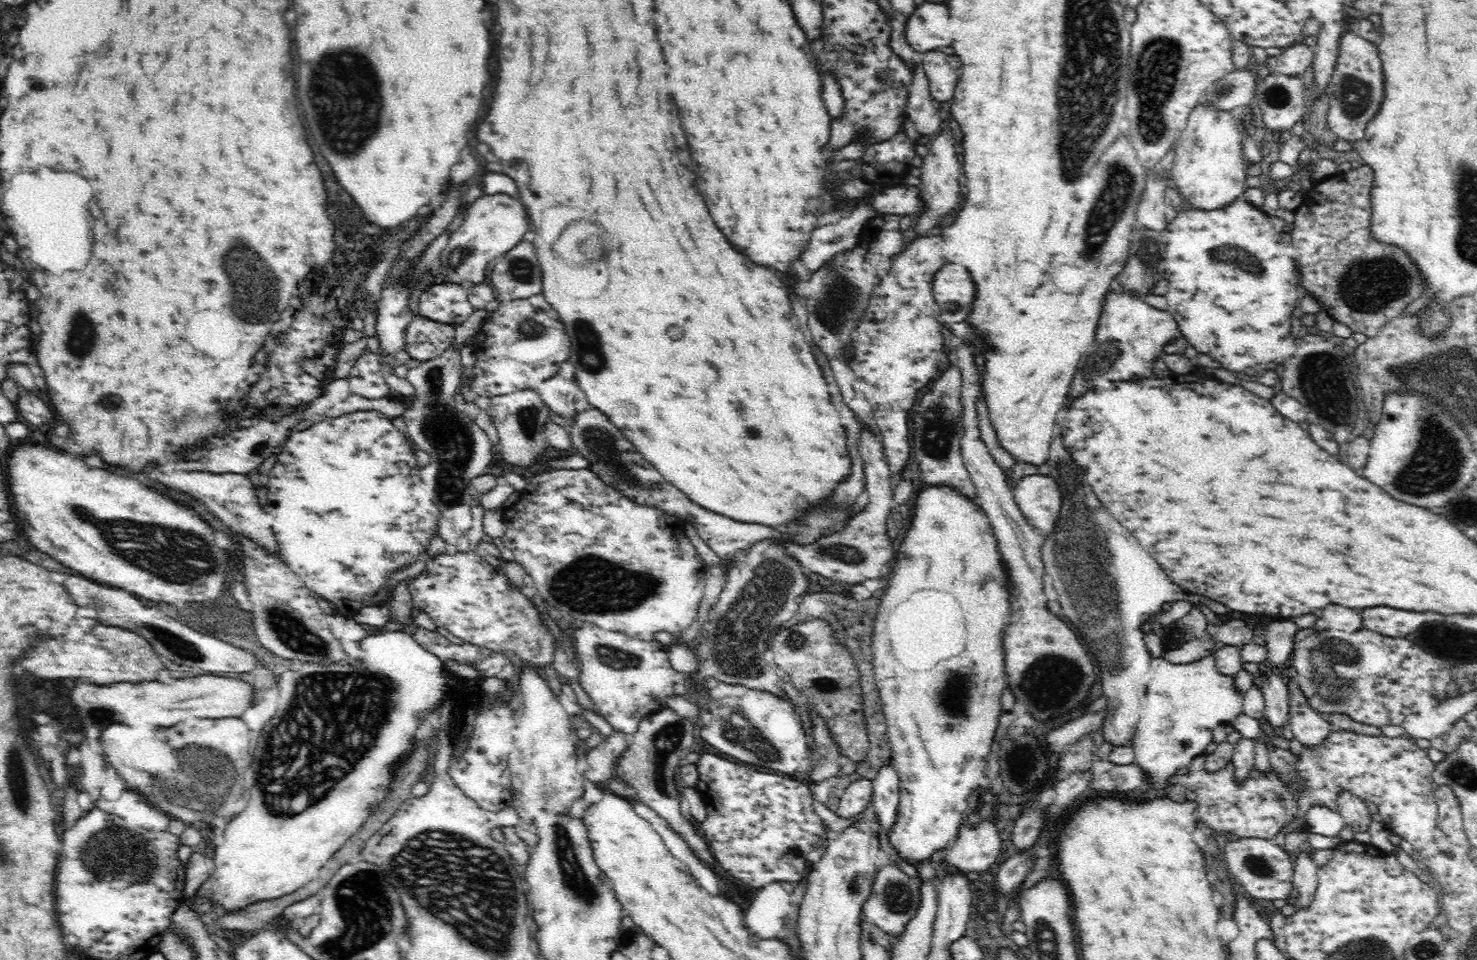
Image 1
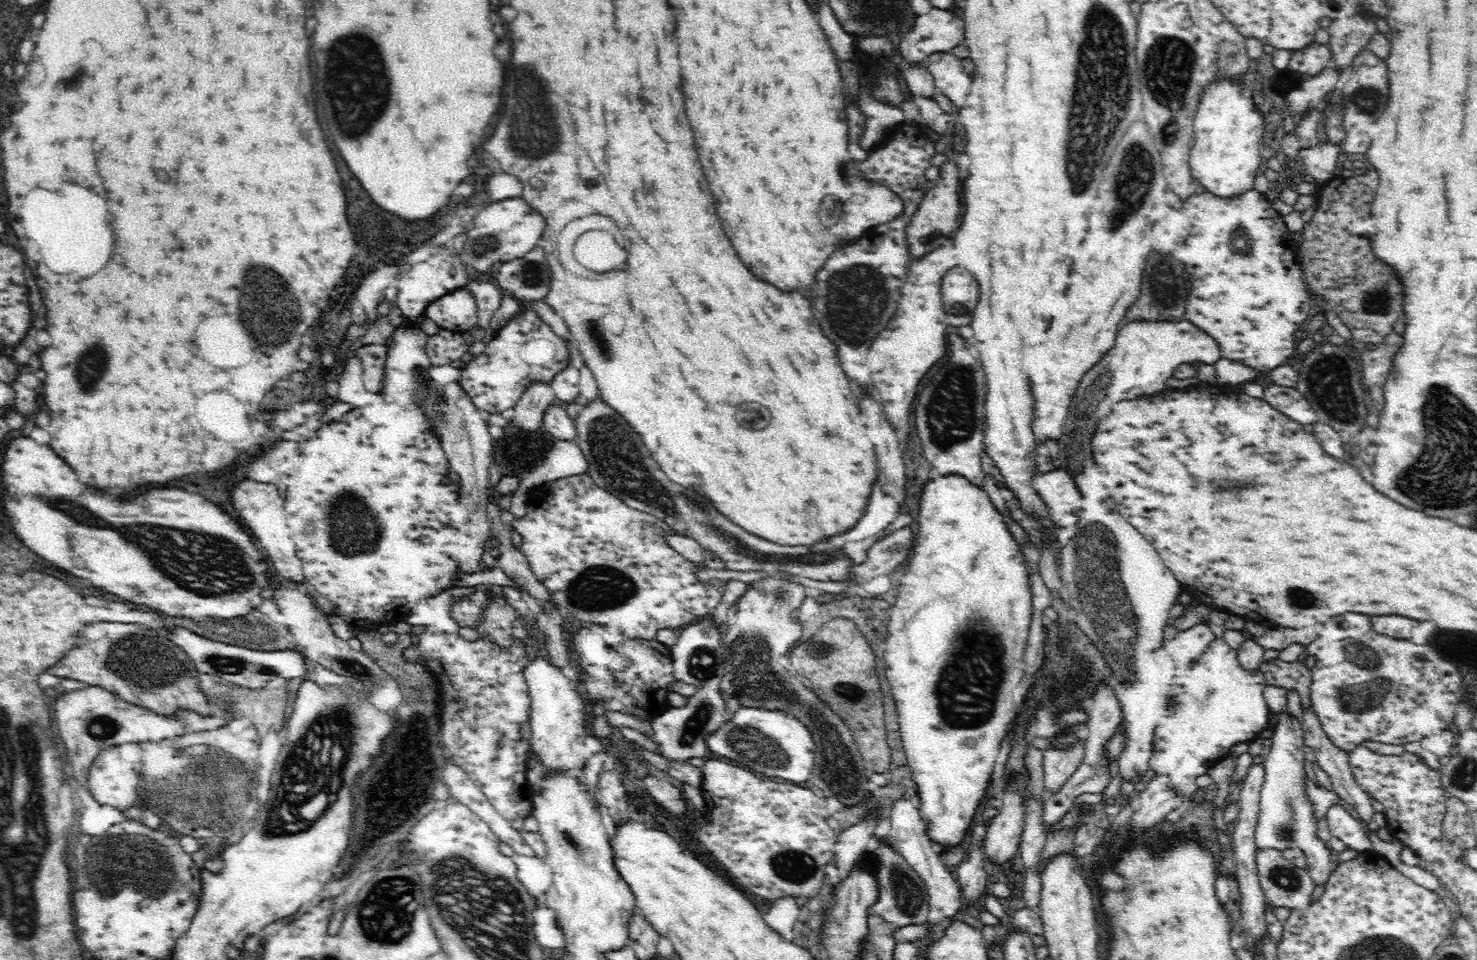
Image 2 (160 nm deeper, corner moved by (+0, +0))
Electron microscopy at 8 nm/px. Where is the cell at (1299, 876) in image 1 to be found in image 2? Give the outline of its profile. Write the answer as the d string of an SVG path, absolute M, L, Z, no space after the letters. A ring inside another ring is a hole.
M1286 711L1277 715L1277 724L1271 739L1272 747L1263 764L1265 781L1261 788L1261 811L1254 838L1258 849L1276 849L1280 852L1289 848L1303 850L1307 858L1307 871L1311 879L1320 885L1329 879L1336 852L1326 845L1326 840L1317 835L1320 818L1315 816L1316 807L1307 790L1313 773L1304 755L1305 740L1301 726L1302 723L1290 717Z

